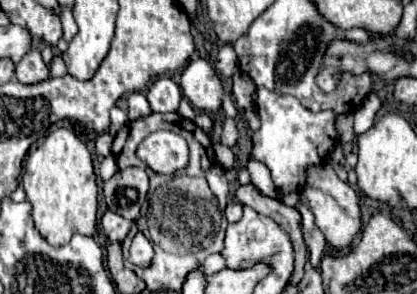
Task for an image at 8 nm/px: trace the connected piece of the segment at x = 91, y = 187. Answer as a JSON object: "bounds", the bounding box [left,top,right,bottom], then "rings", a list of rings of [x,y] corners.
{"bounds":[22,129,98,247],"rings":[[[70,129],[52,131],[42,145],[28,153],[22,177],[26,199],[32,203],[34,227],[54,247],[62,247],[74,233],[94,235],[98,213],[98,187],[92,157]]]}

